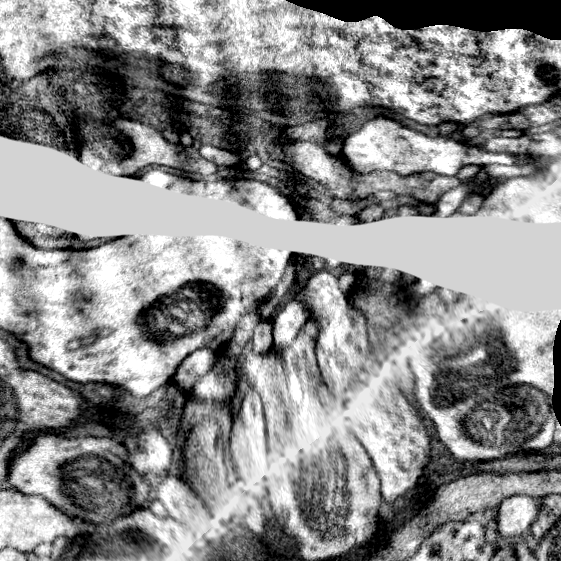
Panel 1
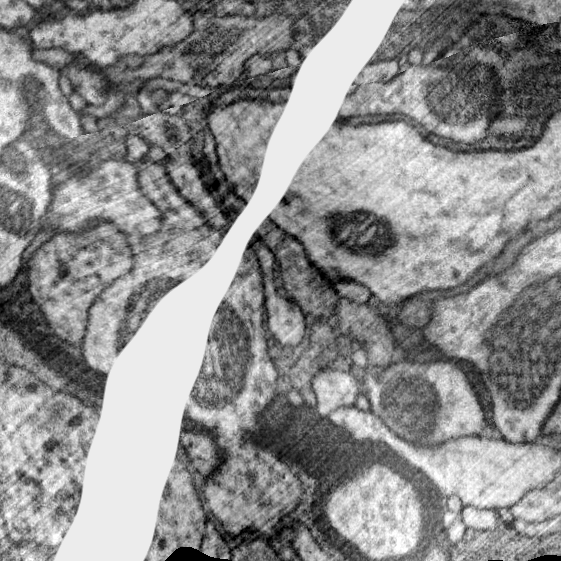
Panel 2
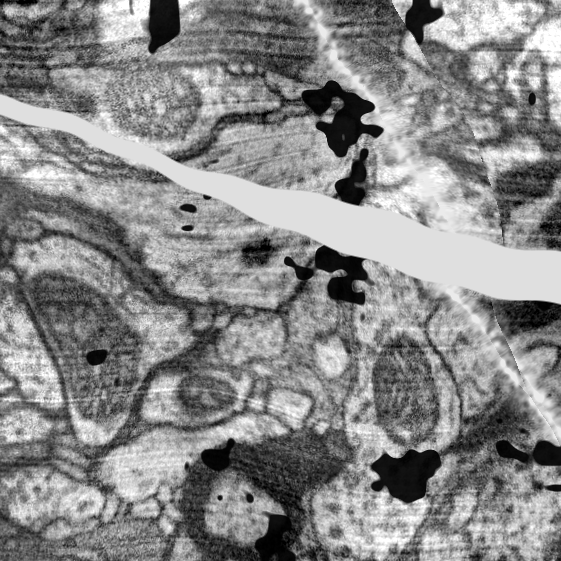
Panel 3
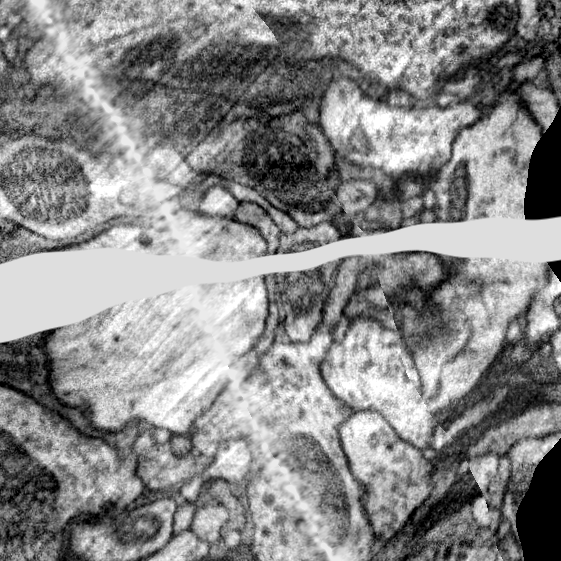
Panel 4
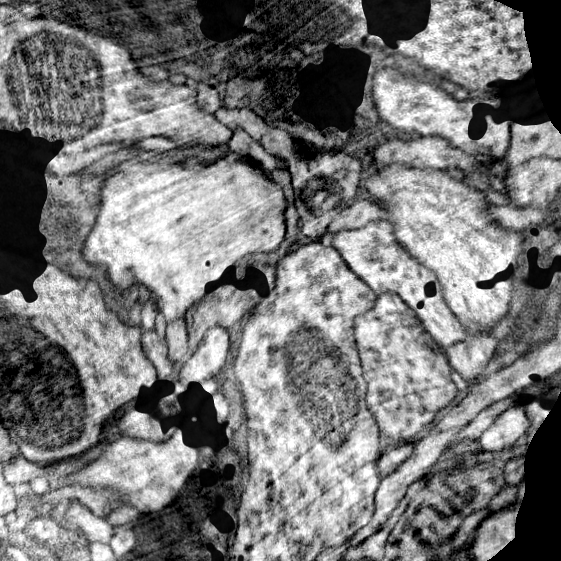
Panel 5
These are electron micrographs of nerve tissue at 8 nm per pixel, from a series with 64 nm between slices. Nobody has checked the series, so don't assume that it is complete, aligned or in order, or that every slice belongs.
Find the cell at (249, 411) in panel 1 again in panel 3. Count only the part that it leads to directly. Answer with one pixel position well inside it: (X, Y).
(333, 357)

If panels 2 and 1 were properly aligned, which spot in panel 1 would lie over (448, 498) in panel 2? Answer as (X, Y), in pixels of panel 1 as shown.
(52, 547)

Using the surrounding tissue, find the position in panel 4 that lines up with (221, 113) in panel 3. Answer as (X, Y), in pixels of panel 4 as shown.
(117, 209)

